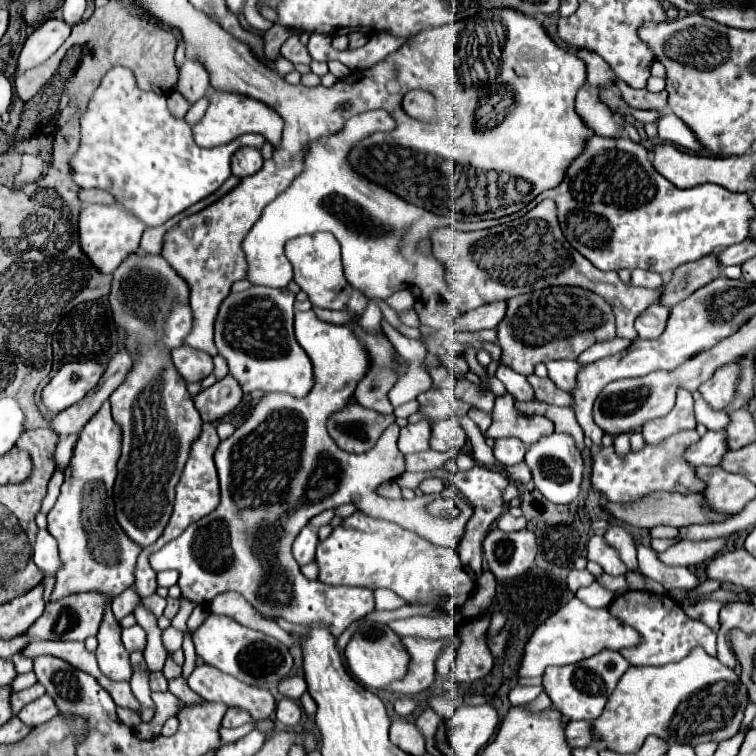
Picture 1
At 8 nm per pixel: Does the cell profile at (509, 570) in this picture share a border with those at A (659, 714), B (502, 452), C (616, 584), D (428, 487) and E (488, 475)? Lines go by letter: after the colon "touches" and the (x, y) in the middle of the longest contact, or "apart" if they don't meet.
A: apart
B: apart
C: apart
D: apart
E: touches (482, 544)

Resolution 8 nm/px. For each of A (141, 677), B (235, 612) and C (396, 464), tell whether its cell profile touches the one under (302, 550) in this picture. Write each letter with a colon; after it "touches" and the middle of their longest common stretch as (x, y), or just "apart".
A: apart
B: apart
C: touches (292, 544)

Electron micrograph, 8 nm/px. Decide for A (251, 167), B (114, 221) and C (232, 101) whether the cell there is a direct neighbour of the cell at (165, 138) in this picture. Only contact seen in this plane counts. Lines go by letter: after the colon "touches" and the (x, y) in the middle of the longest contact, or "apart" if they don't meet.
A: touches (240, 148)
B: touches (131, 213)
C: touches (220, 144)

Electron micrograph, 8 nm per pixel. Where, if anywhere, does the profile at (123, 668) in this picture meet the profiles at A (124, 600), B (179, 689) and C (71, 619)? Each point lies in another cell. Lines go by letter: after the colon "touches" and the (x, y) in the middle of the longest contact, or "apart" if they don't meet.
A: touches (112, 614)
B: apart
C: touches (101, 619)

